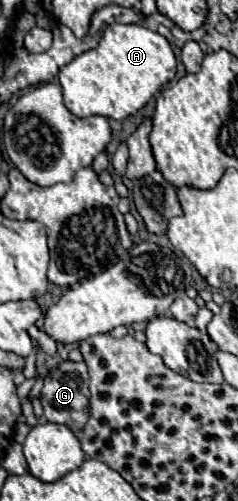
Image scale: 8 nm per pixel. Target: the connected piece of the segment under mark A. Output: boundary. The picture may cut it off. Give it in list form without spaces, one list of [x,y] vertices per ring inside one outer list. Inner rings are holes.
[[[112,23],[106,27],[98,47],[76,55],[60,69],[58,79],[64,91],[64,103],[76,117],[102,115],[108,119],[126,119],[138,113],[174,75],[174,51],[160,33],[144,25]]]

